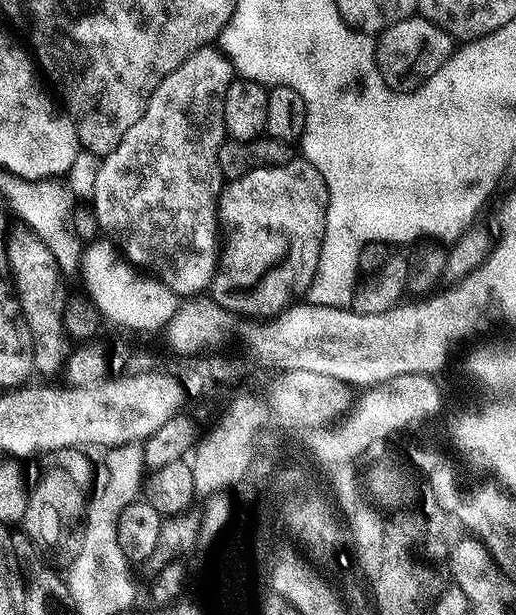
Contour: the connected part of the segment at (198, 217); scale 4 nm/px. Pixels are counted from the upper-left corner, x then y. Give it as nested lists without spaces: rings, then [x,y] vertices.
[[[202,45],[177,71],[165,75],[145,107],[145,115],[125,131],[125,139],[98,162],[94,170],[93,212],[100,230],[132,265],[146,271],[167,288],[187,299],[207,289],[215,280],[221,258],[219,196],[225,178],[219,166],[219,152],[225,140],[225,91],[237,74],[222,48]]]

